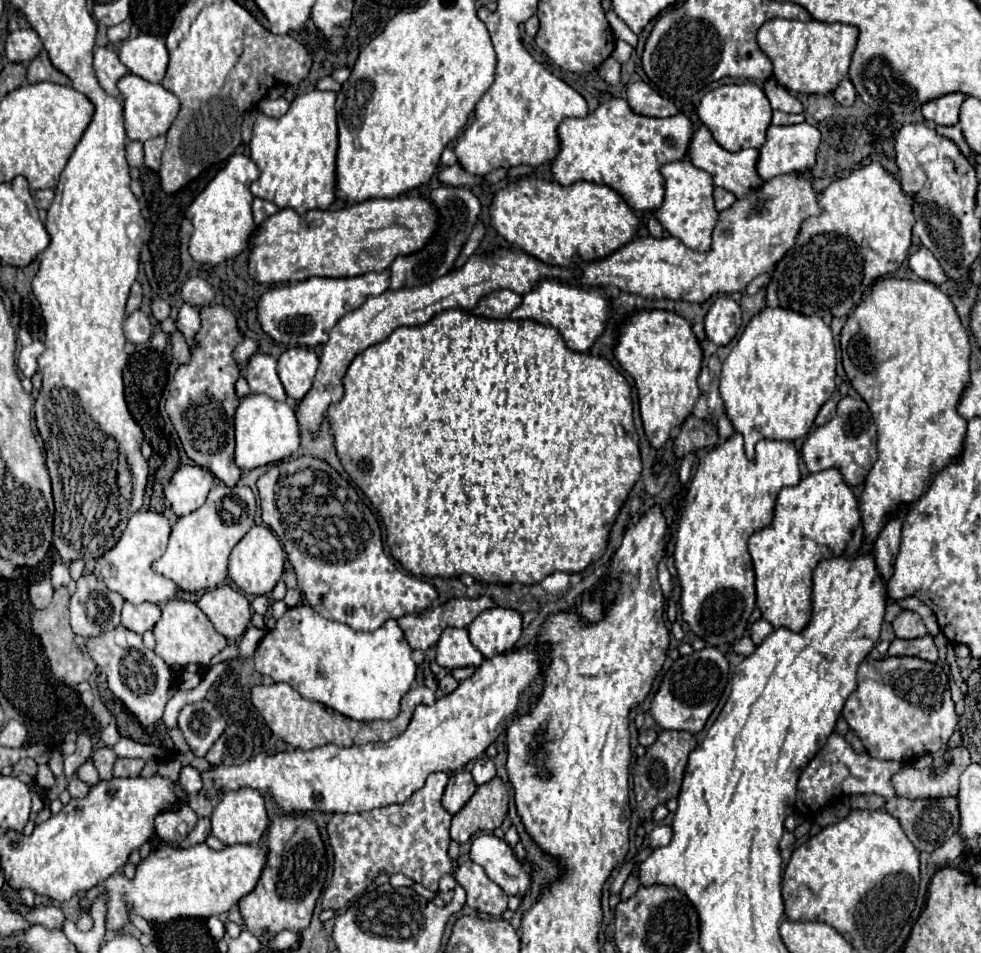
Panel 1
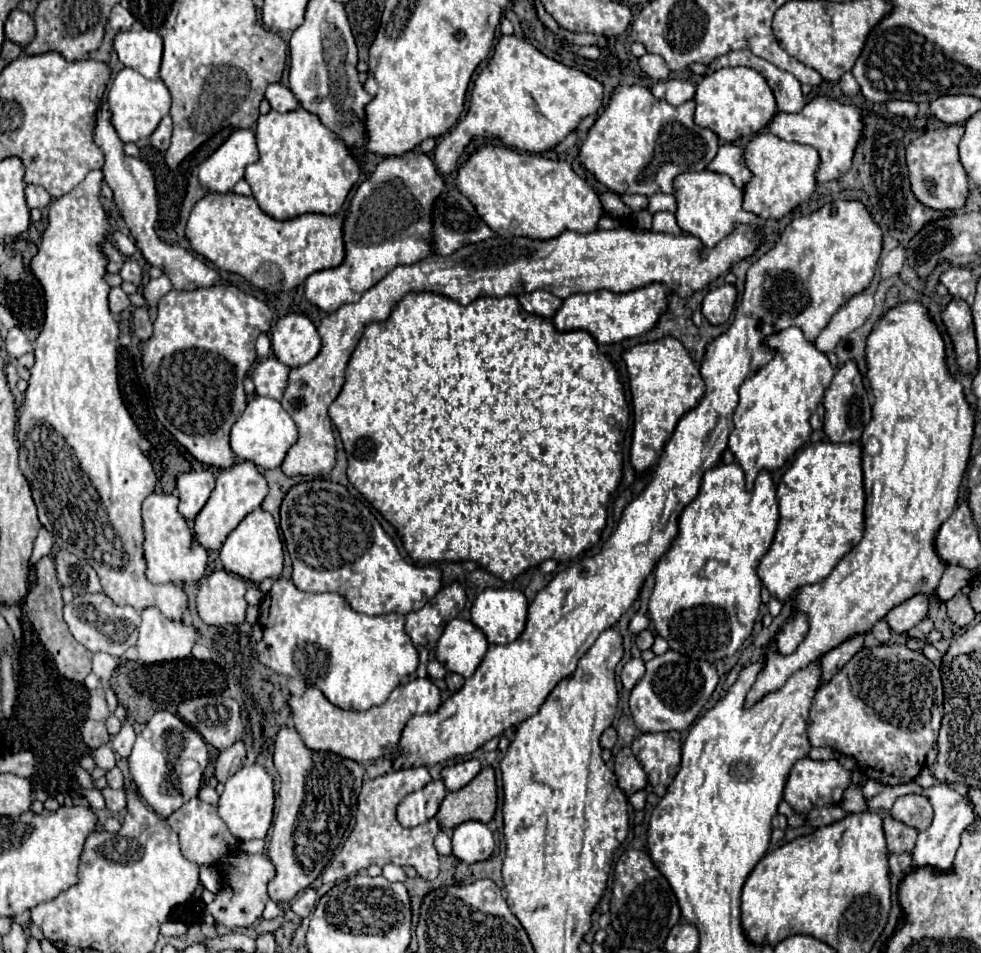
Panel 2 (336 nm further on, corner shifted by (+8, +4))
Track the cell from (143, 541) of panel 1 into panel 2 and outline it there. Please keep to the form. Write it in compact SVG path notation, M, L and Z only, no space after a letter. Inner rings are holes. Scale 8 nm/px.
M150 494L142 504L142 518L144 518L144 558L146 558L146 576L154 584L164 582L198 582L208 564L208 550L200 544L196 544L194 534L186 520L178 512L178 496L176 494Z

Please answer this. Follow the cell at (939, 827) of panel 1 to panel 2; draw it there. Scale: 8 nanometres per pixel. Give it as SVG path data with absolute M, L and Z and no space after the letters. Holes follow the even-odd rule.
M886 816L884 818L884 832L886 832L888 852L892 852L892 854L912 852L912 848L916 844L916 836L918 836L918 832L914 828L894 820L892 816Z

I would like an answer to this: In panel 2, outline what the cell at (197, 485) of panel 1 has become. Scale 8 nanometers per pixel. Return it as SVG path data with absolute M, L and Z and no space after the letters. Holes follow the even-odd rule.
M192 470L178 476L178 484L176 484L176 492L180 498L178 510L188 522L192 522L198 516L198 512L204 508L214 486L216 486L216 478L210 470L200 470L200 472Z

